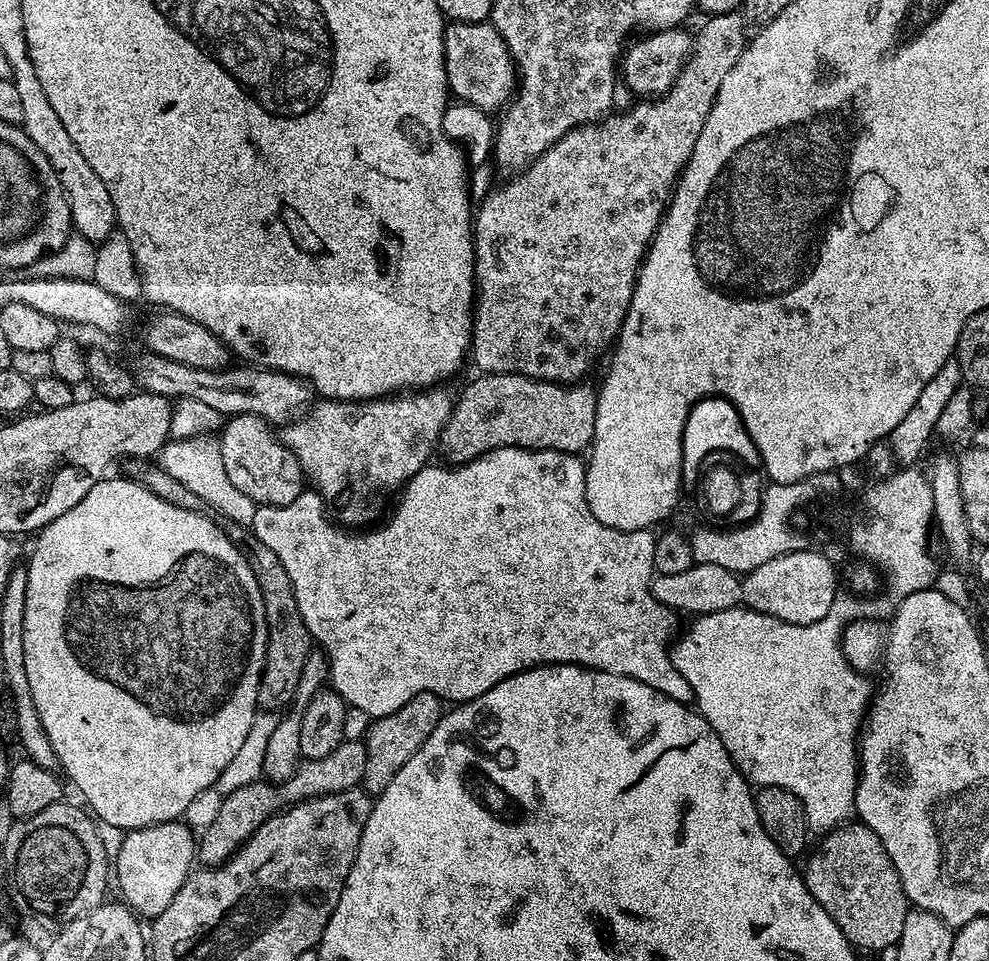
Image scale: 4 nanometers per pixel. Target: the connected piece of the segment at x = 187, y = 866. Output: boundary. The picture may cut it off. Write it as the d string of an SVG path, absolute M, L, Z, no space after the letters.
M183 821L155 824L131 829L114 858L114 874L124 897L123 901L139 917L153 920L170 906L181 886L191 875L198 852L196 836Z

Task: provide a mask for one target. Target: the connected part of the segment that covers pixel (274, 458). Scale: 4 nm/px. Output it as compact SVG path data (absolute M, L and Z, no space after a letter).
M234 416L223 425L218 439L227 477L234 486L257 506L281 508L305 491L306 477L295 454L271 431L275 432L260 416Z

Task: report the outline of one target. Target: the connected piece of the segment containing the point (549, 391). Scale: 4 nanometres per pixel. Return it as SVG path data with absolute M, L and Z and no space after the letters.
M493 372L491 374L477 375L477 380L472 380L464 388L464 393L458 396L455 404L452 407L450 418L446 422L446 426L440 435L438 445L439 455L444 455L449 465L459 466L468 464L472 460L477 460L482 454L493 452L499 448L529 448L535 452L542 450L554 450L555 452L570 452L580 454L591 445L594 438L594 414L596 413L596 393L597 389L588 385L588 382L577 382L571 384L555 384L554 382L546 382L545 380L531 380L529 376L519 376L518 374L510 374L509 372Z

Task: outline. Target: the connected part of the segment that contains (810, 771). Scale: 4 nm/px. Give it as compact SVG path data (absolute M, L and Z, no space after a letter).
M852 594L847 595L838 595L836 601L833 602L833 606L830 607L830 612L821 621L814 622L813 625L794 625L758 613L745 606L708 615L697 615L692 620L693 624L685 630L684 637L680 641L677 639L670 648L670 655L678 674L682 674L682 678L686 678L686 682L690 682L696 711L706 718L706 722L710 722L714 734L718 734L718 738L722 738L722 746L726 746L730 758L736 763L736 769L743 774L749 785L759 786L760 788L782 786L782 790L790 790L790 794L794 794L794 798L798 798L798 802L802 802L809 829L813 833L820 832L819 834L827 834L832 829L839 828L853 815L856 807L856 786L858 783L858 741L861 739L862 725L865 723L870 705L874 699L874 684L871 684L864 677L867 675L863 671L850 666L850 662L844 657L842 641L844 639L844 628L847 624L851 624L853 620L860 617L876 618L880 608L872 601L872 598L860 599Z

